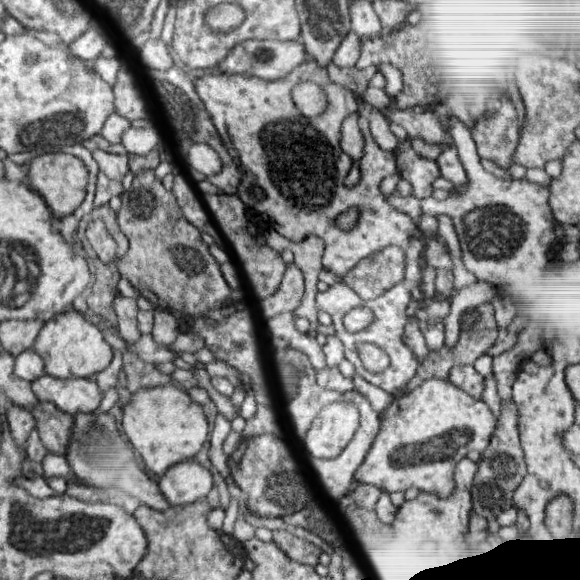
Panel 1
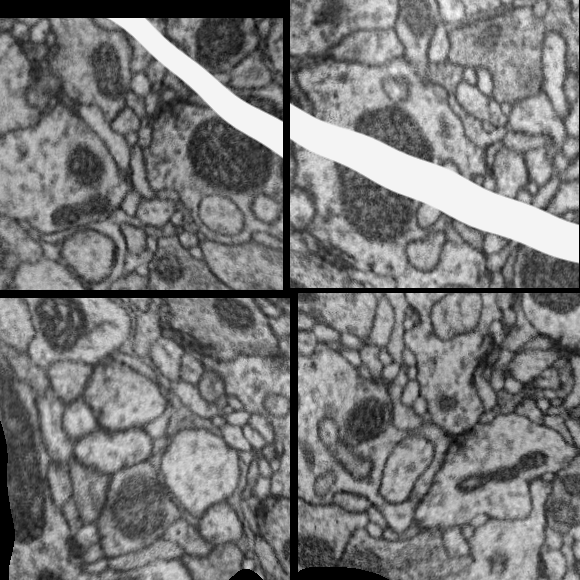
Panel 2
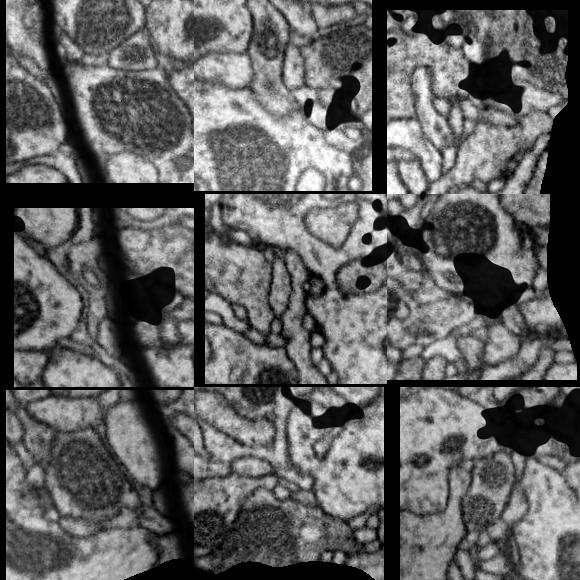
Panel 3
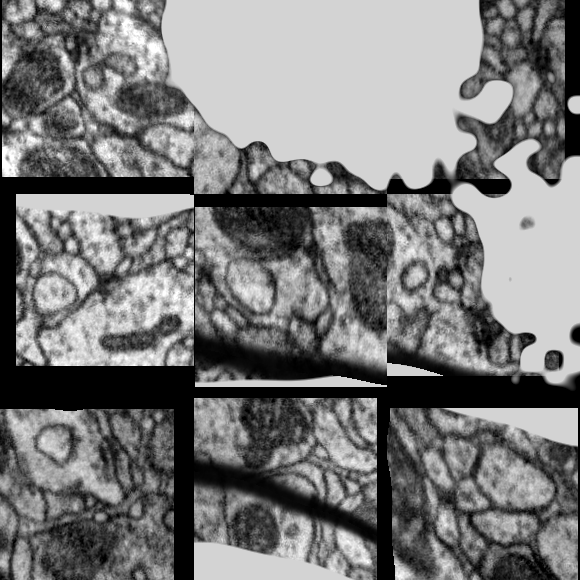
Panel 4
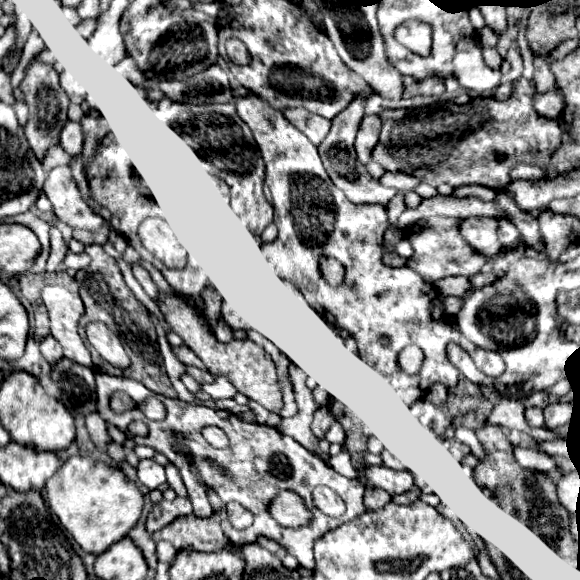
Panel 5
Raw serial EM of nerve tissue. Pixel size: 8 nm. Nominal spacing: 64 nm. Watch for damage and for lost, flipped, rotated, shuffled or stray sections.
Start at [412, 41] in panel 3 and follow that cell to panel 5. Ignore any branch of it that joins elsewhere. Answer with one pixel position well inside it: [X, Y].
[451, 145]

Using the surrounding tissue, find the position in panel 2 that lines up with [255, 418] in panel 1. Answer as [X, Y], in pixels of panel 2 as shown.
[280, 478]

